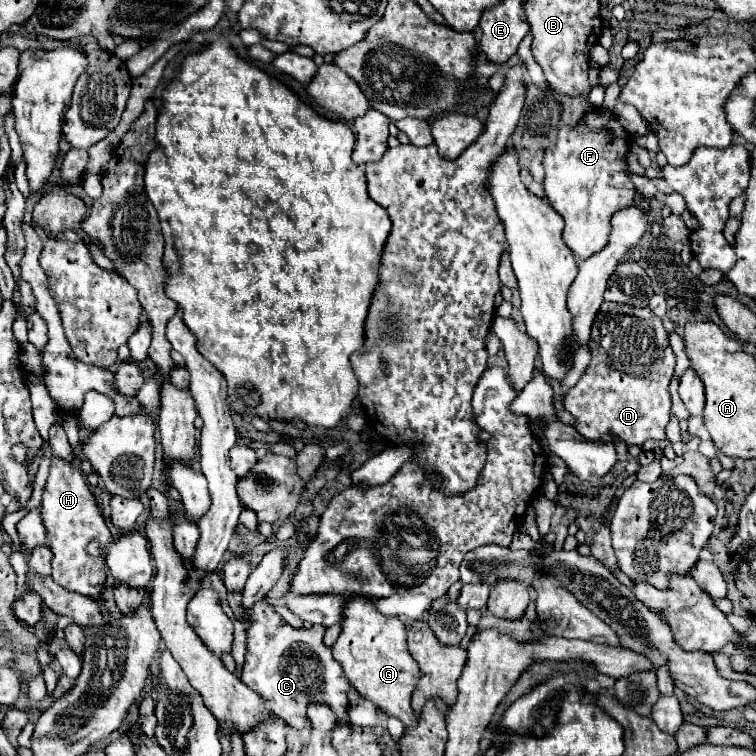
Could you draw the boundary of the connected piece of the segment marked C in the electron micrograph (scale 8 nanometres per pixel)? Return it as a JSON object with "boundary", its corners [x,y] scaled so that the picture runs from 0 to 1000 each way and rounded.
{"boundary":[[[349,790],[349,792],[344,792],[341,798],[336,798],[331,806],[328,806],[328,819],[331,819],[331,827],[328,827],[328,864],[325,864],[325,877],[323,877],[323,885],[320,885],[320,901],[325,903],[325,906],[331,906],[331,911],[336,911],[339,917],[344,917],[349,925],[352,925],[352,933],[354,933],[354,938],[365,946],[365,948],[370,948],[373,954],[378,954],[381,959],[386,959],[389,964],[394,964],[394,967],[402,967],[402,970],[410,970],[413,967],[413,956],[410,956],[410,951],[407,951],[407,946],[405,946],[405,940],[407,940],[407,935],[410,935],[410,930],[426,930],[426,933],[431,933],[431,935],[437,935],[439,938],[439,943],[444,946],[444,959],[458,959],[458,962],[463,962],[460,956],[458,956],[458,948],[460,948],[460,940],[463,940],[463,925],[460,925],[460,917],[463,917],[463,903],[460,903],[460,898],[455,896],[455,888],[452,888],[452,880],[439,869],[439,856],[434,856],[434,853],[429,853],[429,835],[431,835],[431,829],[426,829],[426,827],[413,827],[413,829],[397,829],[397,832],[392,832],[392,829],[386,829],[386,827],[381,827],[368,811],[365,811],[365,806],[362,806],[362,800],[360,798],[354,798],[354,792]]]}

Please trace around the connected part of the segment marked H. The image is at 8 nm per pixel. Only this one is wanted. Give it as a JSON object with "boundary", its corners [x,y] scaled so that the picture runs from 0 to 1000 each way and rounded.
{"boundary":[[[74,607],[69,612],[56,655],[56,689],[71,734],[69,766],[90,782],[130,792],[140,782],[140,742],[132,731],[143,731],[151,710],[114,634],[95,612],[87,612],[82,607]]]}

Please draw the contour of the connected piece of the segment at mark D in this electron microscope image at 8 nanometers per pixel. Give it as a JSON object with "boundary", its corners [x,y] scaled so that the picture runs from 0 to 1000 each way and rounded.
{"boundary":[[[796,401],[794,414],[788,417],[788,425],[783,430],[783,446],[778,451],[780,462],[783,462],[783,478],[778,483],[778,488],[772,491],[772,496],[767,499],[767,504],[749,520],[749,544],[754,544],[762,552],[759,565],[765,567],[765,573],[770,573],[775,581],[794,581],[796,575],[812,575],[817,581],[823,581],[831,589],[852,589],[857,581],[881,581],[881,562],[886,557],[886,520],[884,520],[884,509],[886,501],[892,496],[892,467],[884,451],[884,440],[876,433],[876,425],[860,411],[860,409],[836,409],[833,403],[820,403],[820,401]]]}

